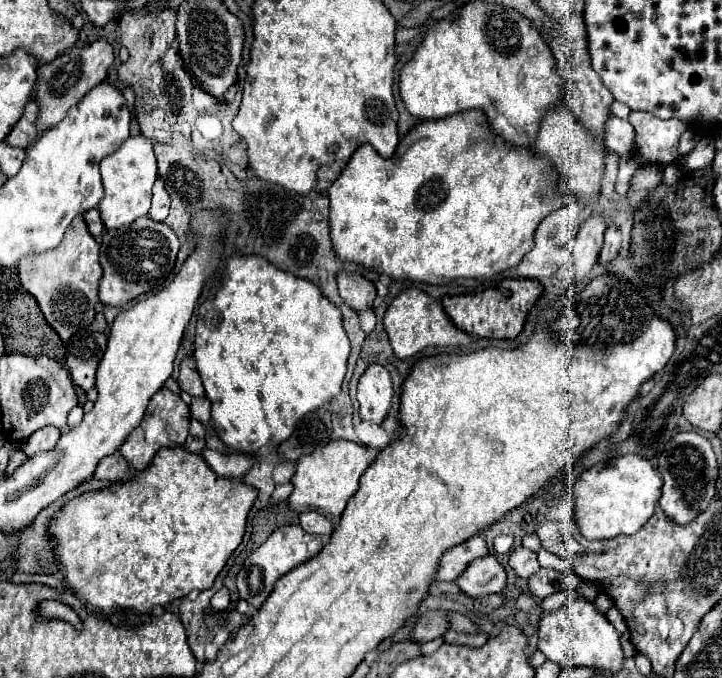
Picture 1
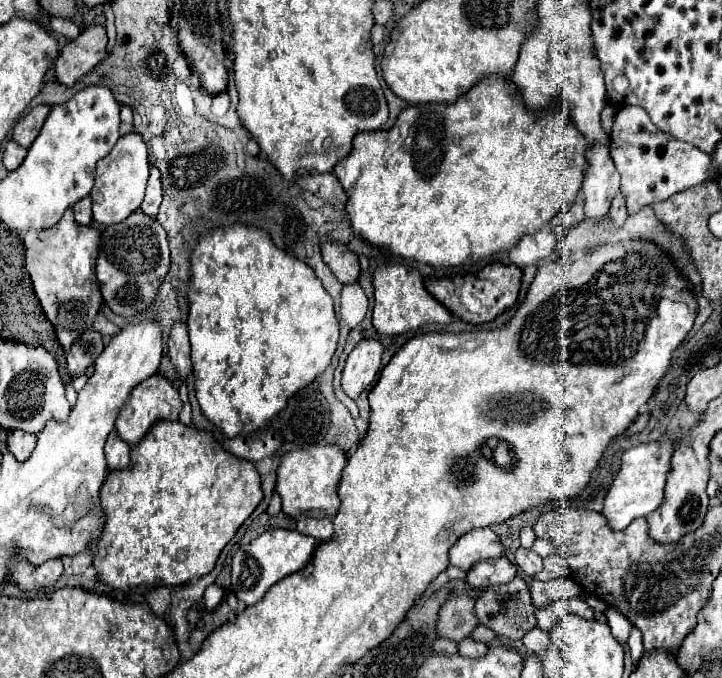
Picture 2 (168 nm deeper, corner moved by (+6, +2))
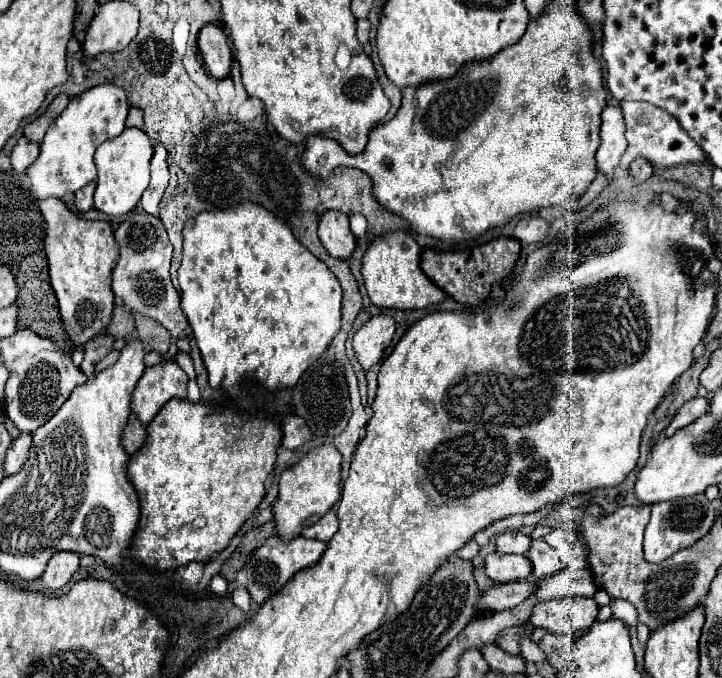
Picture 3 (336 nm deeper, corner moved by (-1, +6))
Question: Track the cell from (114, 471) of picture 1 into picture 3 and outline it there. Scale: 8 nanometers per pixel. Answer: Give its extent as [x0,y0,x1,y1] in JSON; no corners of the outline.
[121,413,145,455]

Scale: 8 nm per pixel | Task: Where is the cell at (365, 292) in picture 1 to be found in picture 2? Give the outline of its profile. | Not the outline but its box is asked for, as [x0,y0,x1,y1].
[322,241,360,283]

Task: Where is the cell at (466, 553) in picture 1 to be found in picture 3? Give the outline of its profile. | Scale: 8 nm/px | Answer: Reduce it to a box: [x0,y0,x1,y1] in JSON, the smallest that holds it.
[495,531,531,553]

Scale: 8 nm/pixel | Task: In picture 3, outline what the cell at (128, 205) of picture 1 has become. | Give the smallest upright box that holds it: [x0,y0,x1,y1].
[95,127,153,217]

